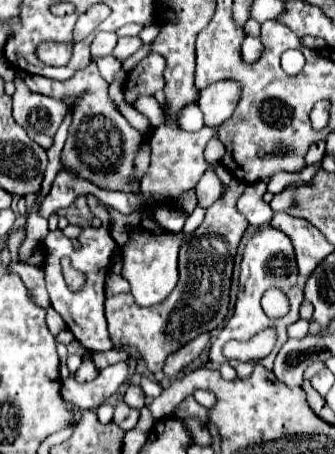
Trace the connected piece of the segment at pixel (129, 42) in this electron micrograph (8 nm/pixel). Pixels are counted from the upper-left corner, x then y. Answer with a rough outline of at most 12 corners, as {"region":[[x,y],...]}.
{"region":[[120,37],[114,55],[124,61],[142,47],[140,37]]}

